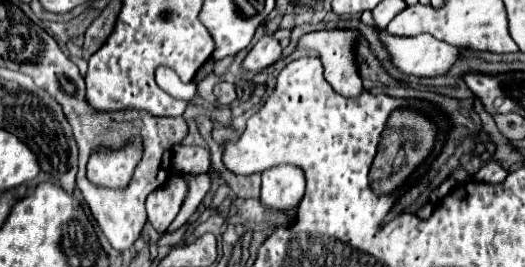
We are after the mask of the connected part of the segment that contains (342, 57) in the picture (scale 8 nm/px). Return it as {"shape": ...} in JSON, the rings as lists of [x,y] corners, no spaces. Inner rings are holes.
{"shape":[[[324,29],[300,37],[300,49],[314,49],[324,61],[326,79],[334,91],[342,95],[358,95],[362,91],[362,77],[356,61],[358,29]]]}

